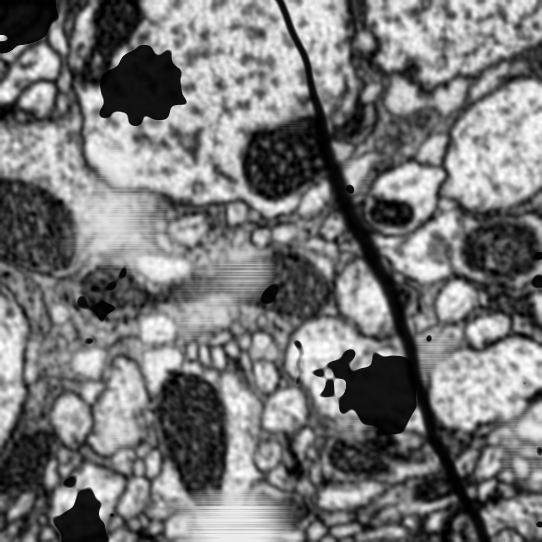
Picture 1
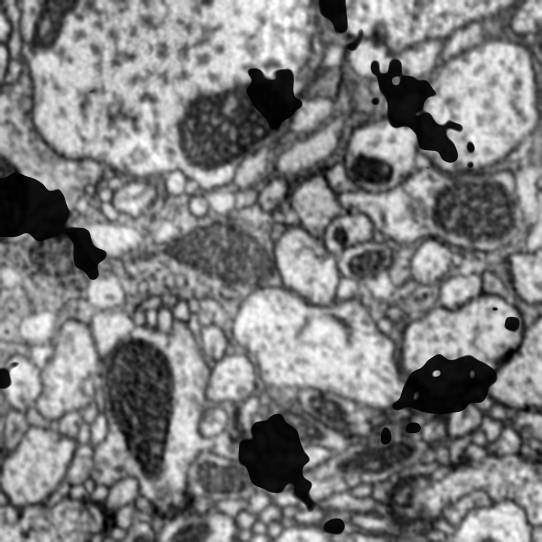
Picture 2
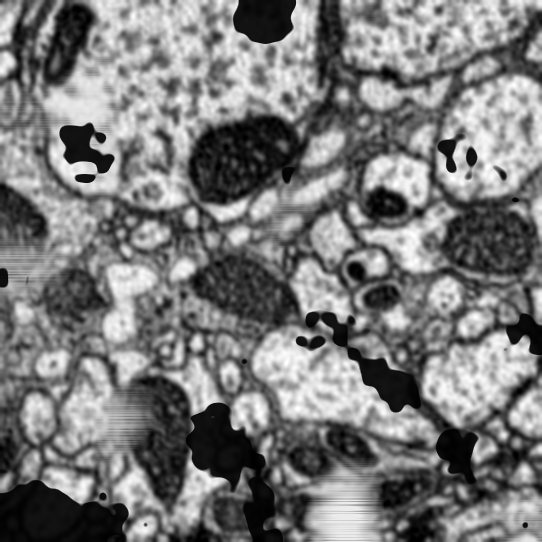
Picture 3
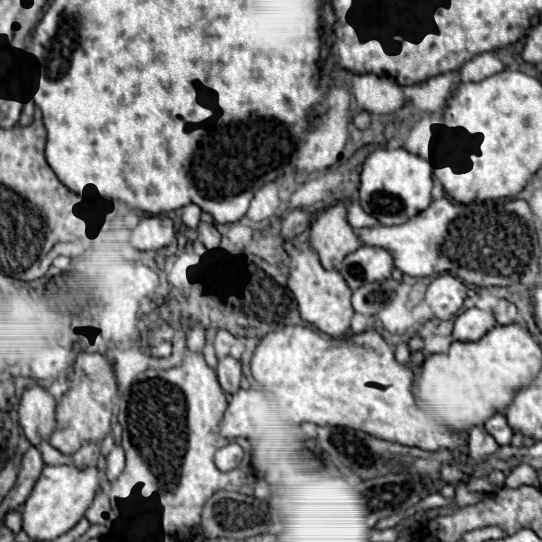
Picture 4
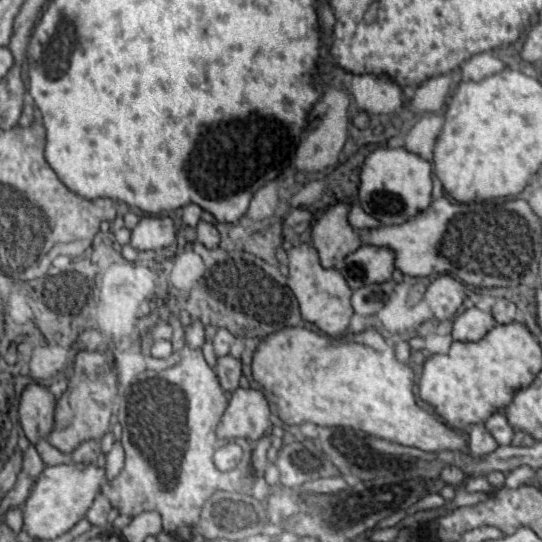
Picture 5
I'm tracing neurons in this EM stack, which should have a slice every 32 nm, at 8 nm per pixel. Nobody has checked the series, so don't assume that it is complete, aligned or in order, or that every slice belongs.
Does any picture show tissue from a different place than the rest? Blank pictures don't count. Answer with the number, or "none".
none

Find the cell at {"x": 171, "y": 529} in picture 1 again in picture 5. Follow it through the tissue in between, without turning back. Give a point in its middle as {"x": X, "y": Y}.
{"x": 149, "y": 523}

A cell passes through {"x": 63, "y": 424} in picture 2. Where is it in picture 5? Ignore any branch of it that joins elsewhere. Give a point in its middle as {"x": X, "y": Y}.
{"x": 87, "y": 451}

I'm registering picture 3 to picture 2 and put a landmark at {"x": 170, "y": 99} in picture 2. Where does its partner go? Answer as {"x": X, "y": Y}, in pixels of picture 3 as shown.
{"x": 184, "y": 135}

